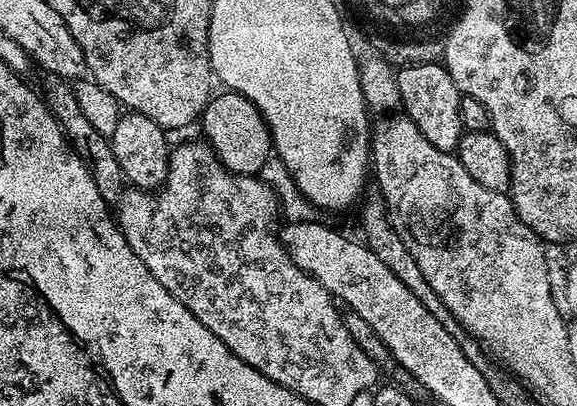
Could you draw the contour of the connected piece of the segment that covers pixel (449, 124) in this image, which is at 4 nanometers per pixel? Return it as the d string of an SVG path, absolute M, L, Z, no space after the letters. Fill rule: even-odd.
M418 63L417 65L401 65L396 69L398 95L404 114L411 119L414 127L426 135L438 151L452 153L460 146L460 138L466 130L462 123L460 110L461 92L459 87L450 79L448 70L440 63Z

